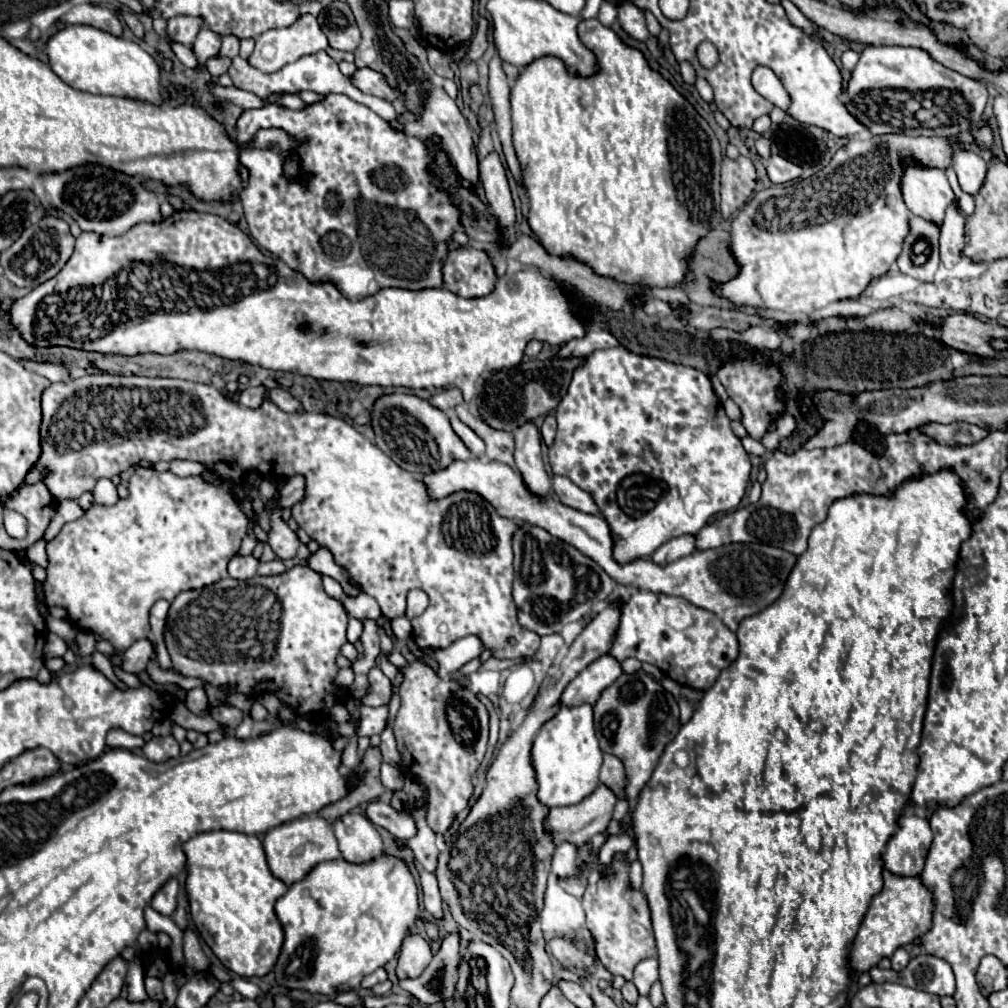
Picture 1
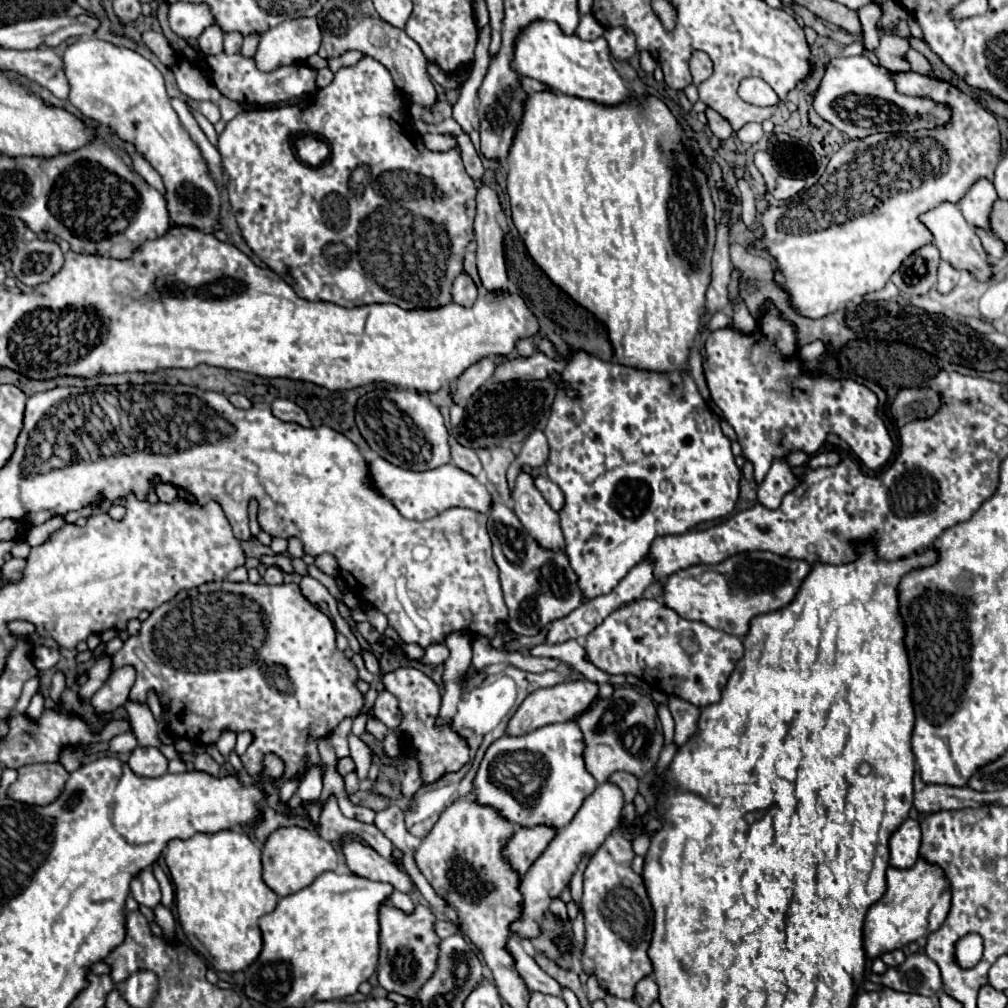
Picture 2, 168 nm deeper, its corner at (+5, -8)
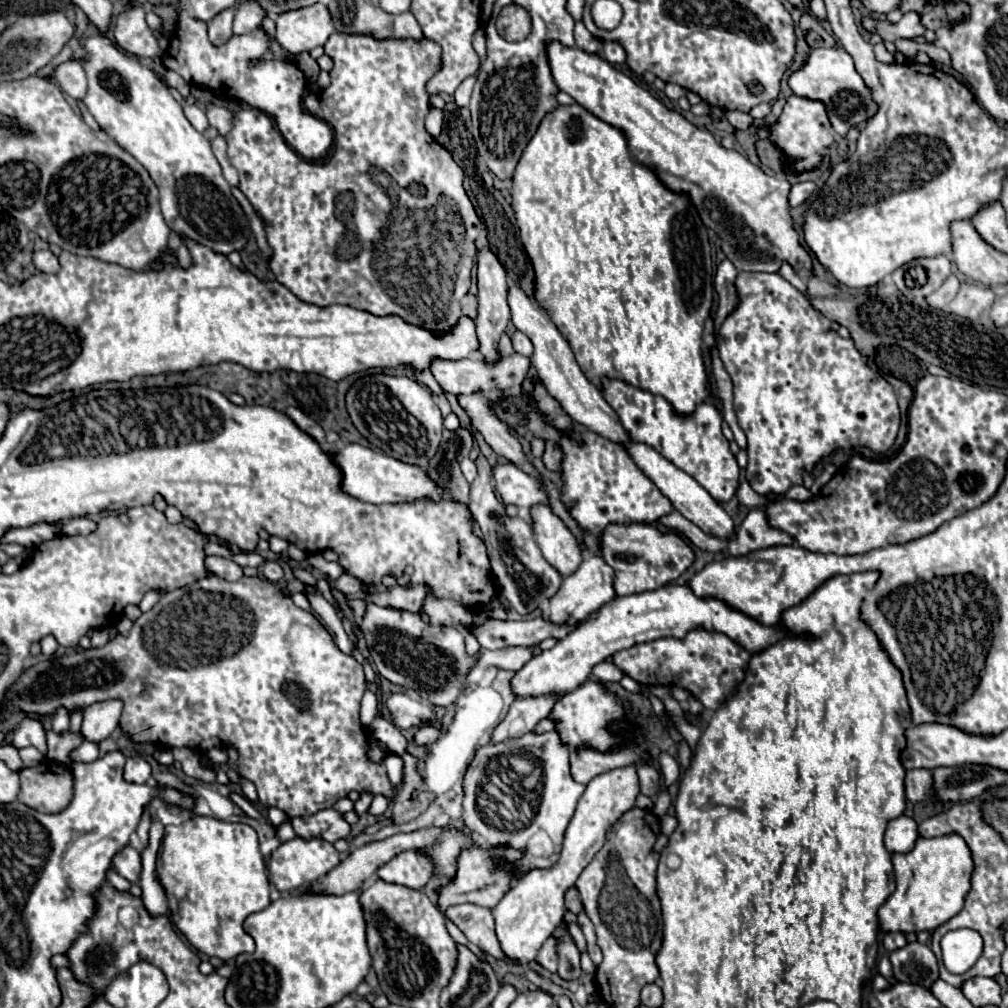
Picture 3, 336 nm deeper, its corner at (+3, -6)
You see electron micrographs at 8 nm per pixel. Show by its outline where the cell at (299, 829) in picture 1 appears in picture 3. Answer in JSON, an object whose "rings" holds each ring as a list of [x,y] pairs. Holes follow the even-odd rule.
{"rings":[[[294,837],[292,841],[282,843],[268,859],[268,871],[270,871],[270,881],[272,885],[284,893],[284,891],[292,891],[292,889],[302,889],[308,887],[312,881],[324,877],[330,869],[334,869],[340,863],[338,851],[334,849],[332,843],[326,843],[324,839],[302,839],[302,837]]]}

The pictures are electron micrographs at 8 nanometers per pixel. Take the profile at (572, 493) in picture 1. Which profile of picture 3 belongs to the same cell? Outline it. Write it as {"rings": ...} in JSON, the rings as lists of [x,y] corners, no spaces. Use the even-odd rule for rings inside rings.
{"rings":[[[510,463],[492,467],[492,479],[496,493],[506,505],[512,503],[520,509],[528,509],[532,505],[546,503],[546,491],[542,491],[540,479],[530,479],[530,475],[518,471],[518,467]]]}

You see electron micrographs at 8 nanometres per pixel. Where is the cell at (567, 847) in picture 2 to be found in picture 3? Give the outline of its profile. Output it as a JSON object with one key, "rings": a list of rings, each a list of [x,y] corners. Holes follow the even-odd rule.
{"rings":[[[638,749],[638,755],[638,763],[596,775],[586,785],[586,791],[578,801],[574,819],[566,829],[564,847],[558,863],[550,869],[534,869],[526,877],[518,879],[514,887],[502,897],[502,901],[492,909],[492,915],[496,919],[496,937],[500,941],[502,953],[512,963],[526,965],[536,957],[542,943],[554,933],[554,929],[562,921],[566,887],[572,887],[576,883],[586,863],[590,863],[590,859],[600,851],[606,837],[606,827],[610,827],[610,823],[616,823],[622,813],[634,807],[636,797],[640,795],[638,769],[650,763],[650,753],[646,749]]]}

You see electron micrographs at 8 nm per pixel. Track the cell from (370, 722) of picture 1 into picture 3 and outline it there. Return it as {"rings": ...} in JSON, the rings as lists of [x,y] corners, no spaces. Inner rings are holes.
{"rings":[[[380,715],[374,717],[374,721],[370,723],[370,735],[374,739],[378,739],[378,741],[384,741],[394,755],[404,755],[406,753],[408,741],[392,721],[388,721],[388,719],[380,717]]]}

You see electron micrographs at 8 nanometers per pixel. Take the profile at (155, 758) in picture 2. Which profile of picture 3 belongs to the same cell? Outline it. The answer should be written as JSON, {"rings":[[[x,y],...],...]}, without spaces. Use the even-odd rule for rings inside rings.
{"rings":[[[140,755],[128,757],[128,761],[124,765],[124,781],[142,785],[142,783],[148,783],[150,777],[152,777],[152,769],[146,763],[146,759],[142,759]]]}

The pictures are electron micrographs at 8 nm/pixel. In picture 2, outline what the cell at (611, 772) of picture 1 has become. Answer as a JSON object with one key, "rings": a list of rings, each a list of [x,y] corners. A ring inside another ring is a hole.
{"rings":[[[618,771],[618,773],[612,773],[608,781],[612,785],[616,785],[624,793],[624,801],[626,803],[632,803],[634,795],[636,795],[636,789],[638,789],[638,779],[634,775],[624,773],[624,771]]]}

